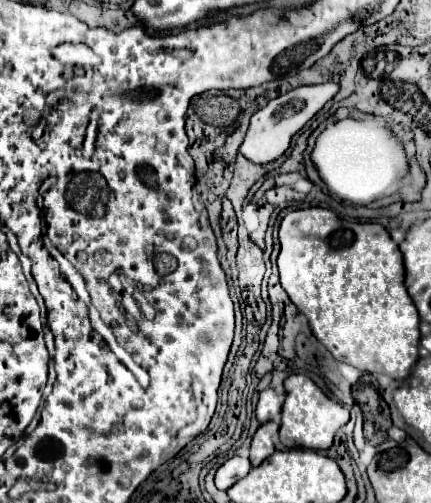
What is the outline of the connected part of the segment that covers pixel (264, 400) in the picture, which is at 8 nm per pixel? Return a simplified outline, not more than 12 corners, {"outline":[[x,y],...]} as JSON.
{"outline":[[272,388],[260,392],[256,418],[281,422],[282,402]]}

